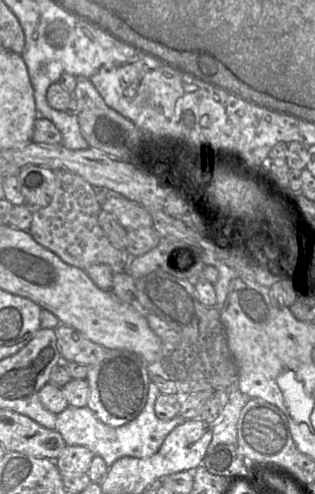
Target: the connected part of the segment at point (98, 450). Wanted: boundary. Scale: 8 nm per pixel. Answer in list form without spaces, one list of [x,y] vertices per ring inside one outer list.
[[[150,376],[147,401],[140,414],[132,421],[120,427],[113,428],[101,422],[88,407],[68,407],[57,414],[55,430],[59,432],[67,446],[84,446],[95,456],[104,459],[108,467],[122,457],[149,458],[154,455],[162,445],[167,435],[185,420],[180,415],[162,421],[157,418],[154,404],[161,394]]]

